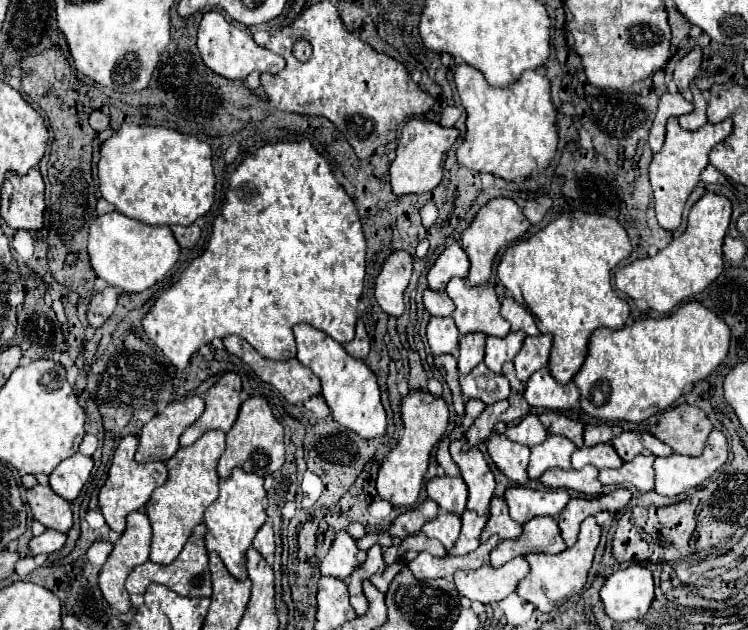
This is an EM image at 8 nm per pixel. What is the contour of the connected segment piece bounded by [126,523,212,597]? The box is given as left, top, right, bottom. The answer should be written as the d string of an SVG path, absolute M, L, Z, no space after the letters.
M204 523L196 525L196 529L192 531L192 537L186 541L184 549L180 551L176 561L172 561L170 565L158 565L152 561L136 565L130 571L130 575L126 577L126 591L130 595L134 595L134 593L142 595L150 583L160 583L160 585L166 585L168 589L172 589L174 593L178 593L180 597L210 597L212 595L212 583L210 583L208 551L204 547L204 535L206 535L206 525Z

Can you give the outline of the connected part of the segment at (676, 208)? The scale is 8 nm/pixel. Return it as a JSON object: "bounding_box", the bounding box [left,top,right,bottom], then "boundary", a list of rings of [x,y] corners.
{"bounding_box":[648,117,732,231],"boundary":[[[676,117],[668,119],[664,145],[658,153],[654,153],[652,163],[648,167],[650,185],[654,191],[654,211],[656,211],[656,219],[662,229],[668,229],[668,231],[678,229],[678,225],[682,221],[684,203],[686,203],[688,195],[692,193],[692,189],[696,187],[696,183],[700,181],[702,169],[708,165],[708,153],[712,151],[714,145],[722,143],[730,135],[730,131],[732,131],[732,119],[726,119],[716,125],[706,123],[698,131],[684,131],[678,125]]]}

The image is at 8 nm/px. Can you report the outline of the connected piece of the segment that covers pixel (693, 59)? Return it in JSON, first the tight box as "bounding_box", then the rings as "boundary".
{"bounding_box":[672,47,702,101],"boundary":[[[694,47],[684,59],[678,61],[676,69],[674,69],[674,75],[672,75],[672,81],[676,83],[678,91],[682,93],[682,97],[686,101],[692,101],[692,93],[690,93],[690,81],[694,79],[694,75],[698,73],[700,69],[700,63],[702,63],[702,51],[700,47]]]}

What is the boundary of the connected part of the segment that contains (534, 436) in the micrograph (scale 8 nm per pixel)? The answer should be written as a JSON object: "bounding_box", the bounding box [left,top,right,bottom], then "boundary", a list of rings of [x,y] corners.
{"bounding_box":[504,413,548,447],"boundary":[[[530,413],[520,423],[508,427],[504,431],[504,435],[508,439],[512,439],[512,441],[518,441],[518,443],[522,443],[526,447],[532,447],[532,445],[540,445],[548,437],[548,431],[540,423],[540,419]]]}

